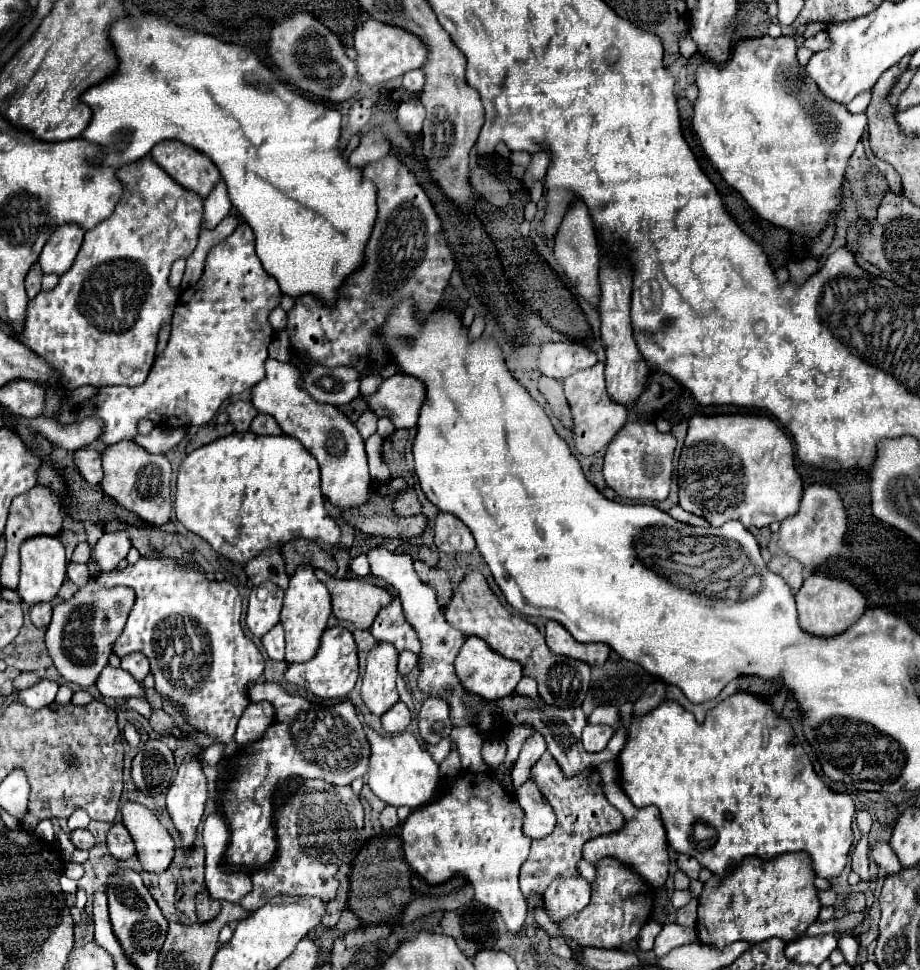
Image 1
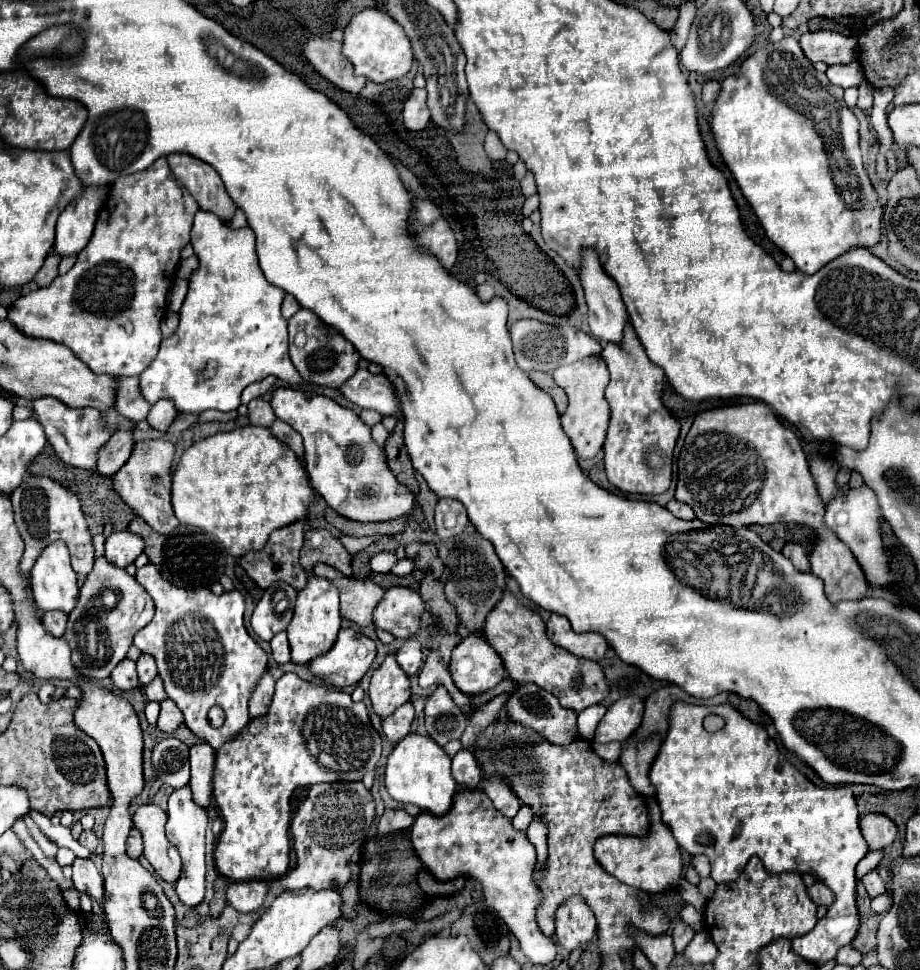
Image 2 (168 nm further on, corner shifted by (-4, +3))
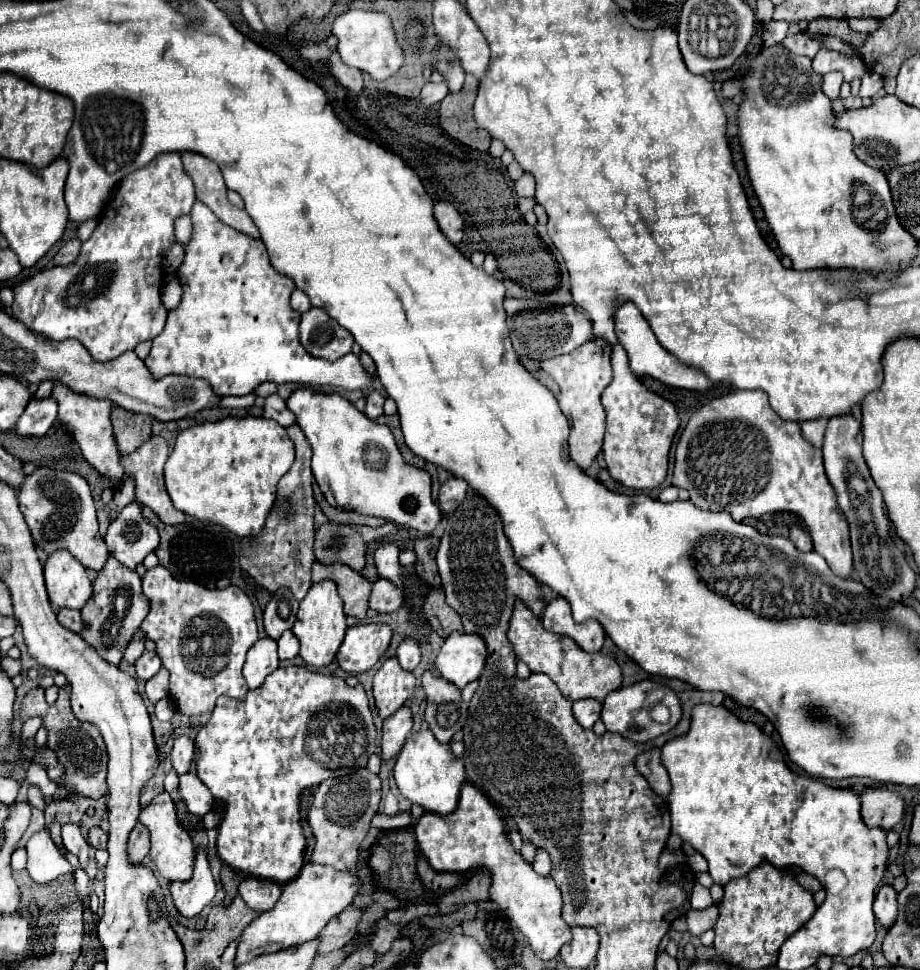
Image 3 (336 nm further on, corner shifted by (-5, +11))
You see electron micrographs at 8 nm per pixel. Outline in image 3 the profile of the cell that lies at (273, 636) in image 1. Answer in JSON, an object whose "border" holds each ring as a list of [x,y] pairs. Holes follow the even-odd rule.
{"border":[[[285,630],[281,634],[281,638],[277,640],[279,646],[279,658],[287,660],[287,658],[295,658],[299,654],[299,640],[295,638],[295,634],[291,630]]]}

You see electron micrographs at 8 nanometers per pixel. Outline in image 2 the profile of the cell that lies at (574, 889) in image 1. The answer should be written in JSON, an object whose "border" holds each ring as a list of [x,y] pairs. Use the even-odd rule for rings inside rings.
{"border":[[[572,896],[556,912],[556,938],[568,952],[586,952],[596,932],[596,918],[580,896]]]}

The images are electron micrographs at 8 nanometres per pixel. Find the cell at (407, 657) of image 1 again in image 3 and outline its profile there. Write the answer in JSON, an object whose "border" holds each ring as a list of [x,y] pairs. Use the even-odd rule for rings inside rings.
{"border":[[[407,636],[399,644],[397,660],[403,666],[403,670],[415,670],[415,666],[421,662],[421,644],[415,636]]]}

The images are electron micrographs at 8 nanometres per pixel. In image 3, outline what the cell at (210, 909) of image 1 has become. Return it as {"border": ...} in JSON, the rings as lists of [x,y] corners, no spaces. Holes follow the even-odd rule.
{"border":[[[223,866],[221,868],[221,884],[223,884],[223,890],[225,890],[223,906],[229,906],[229,902],[237,896],[237,886],[239,886],[239,882],[243,878],[245,878],[245,874],[233,870],[231,866]]]}

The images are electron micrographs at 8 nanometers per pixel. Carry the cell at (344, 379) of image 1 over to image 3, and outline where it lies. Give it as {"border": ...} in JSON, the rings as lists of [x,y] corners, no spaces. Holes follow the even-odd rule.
{"border":[[[311,308],[301,316],[299,340],[315,358],[339,360],[351,352],[353,338],[321,308]]]}

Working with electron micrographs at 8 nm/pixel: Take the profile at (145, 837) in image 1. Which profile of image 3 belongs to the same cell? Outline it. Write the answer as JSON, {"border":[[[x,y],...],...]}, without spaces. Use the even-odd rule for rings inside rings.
{"border":[[[161,792],[159,796],[155,796],[151,800],[151,804],[141,810],[139,822],[145,824],[147,830],[151,832],[151,858],[153,858],[155,866],[159,868],[161,876],[165,876],[171,882],[173,880],[187,882],[193,874],[195,850],[191,846],[191,838],[187,838],[187,832],[183,830],[183,826],[179,826],[179,820],[175,818],[175,806],[171,804],[169,794]]]}

